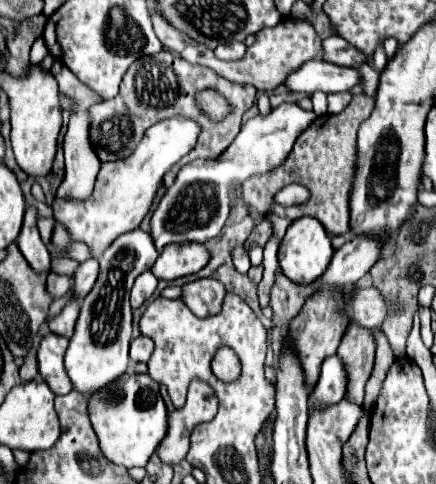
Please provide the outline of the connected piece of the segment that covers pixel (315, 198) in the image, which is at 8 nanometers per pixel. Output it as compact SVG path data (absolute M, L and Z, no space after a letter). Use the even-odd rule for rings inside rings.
M353 96L351 104L341 114L323 114L309 124L309 128L297 138L289 158L277 172L269 172L263 180L247 180L241 188L243 204L253 220L261 220L267 214L277 214L289 220L303 216L313 216L321 220L327 234L349 234L349 184L353 182L353 152L357 130L363 120L369 118L375 100L367 96ZM289 184L301 184L309 190L309 200L305 204L281 206L275 202L275 194Z

